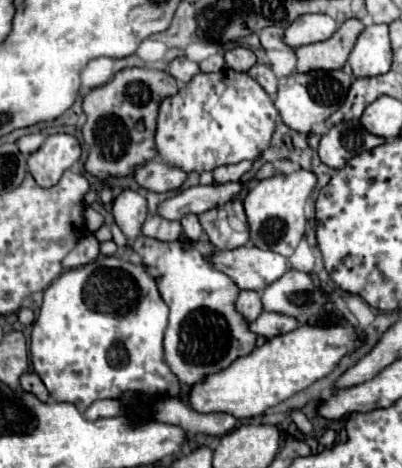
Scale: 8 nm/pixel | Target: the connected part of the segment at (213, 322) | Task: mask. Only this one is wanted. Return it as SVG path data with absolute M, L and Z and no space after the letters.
M138 235L132 241L132 251L144 259L146 271L156 279L158 291L170 307L168 329L164 335L164 361L180 383L190 387L206 375L226 369L232 361L254 349L256 335L234 309L238 287L204 261L206 255L214 253L214 247L206 239L182 245L180 241L162 243Z

